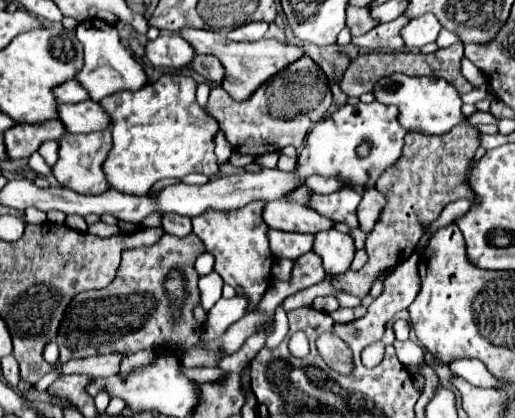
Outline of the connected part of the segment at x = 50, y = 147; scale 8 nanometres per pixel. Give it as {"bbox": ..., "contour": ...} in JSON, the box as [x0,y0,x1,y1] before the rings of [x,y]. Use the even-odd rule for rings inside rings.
{"bbox":[39,141,59,165],"contour":[[[45,141],[45,143],[39,147],[39,153],[41,153],[41,157],[47,161],[47,165],[53,165],[53,163],[57,161],[57,149],[59,149],[57,141]]]}

